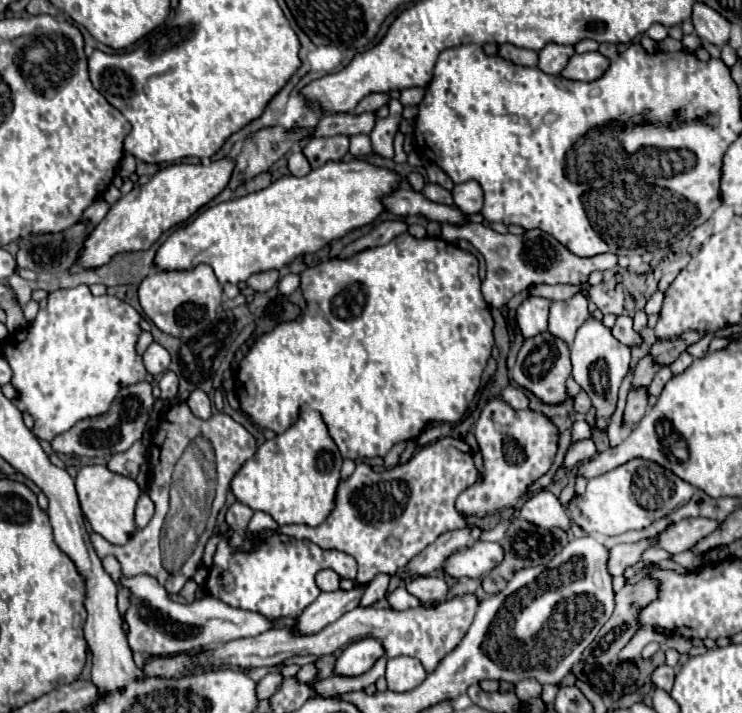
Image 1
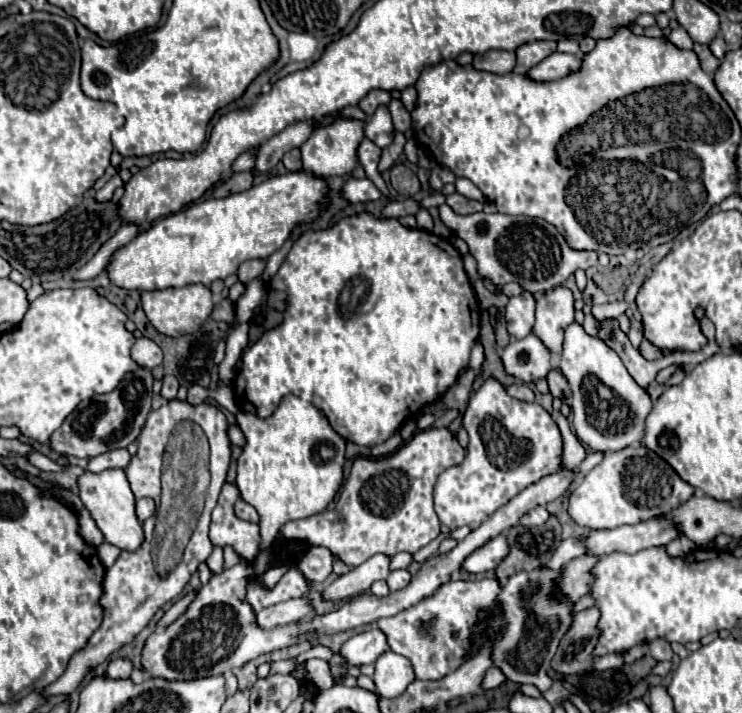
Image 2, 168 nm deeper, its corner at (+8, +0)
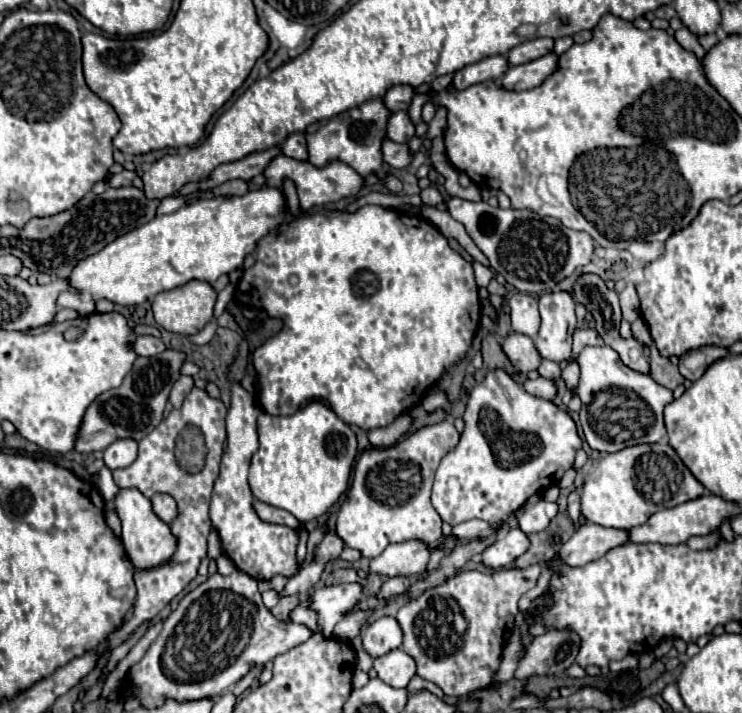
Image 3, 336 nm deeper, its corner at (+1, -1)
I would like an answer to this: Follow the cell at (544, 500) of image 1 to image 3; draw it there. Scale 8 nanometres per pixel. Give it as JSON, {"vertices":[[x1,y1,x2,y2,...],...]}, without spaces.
{"vertices":[[541,499,537,505,533,505,531,509,527,509,521,517,519,517,519,527,521,531,529,533,537,533,547,529,547,525,551,523,551,519,557,515,557,503,549,503,545,499]]}

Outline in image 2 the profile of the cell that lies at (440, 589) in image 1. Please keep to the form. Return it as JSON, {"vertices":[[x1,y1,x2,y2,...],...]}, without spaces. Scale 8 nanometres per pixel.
{"vertices":[[396,570,396,572,390,572,386,582,388,582,390,590,402,590,412,582,412,574,408,570]]}

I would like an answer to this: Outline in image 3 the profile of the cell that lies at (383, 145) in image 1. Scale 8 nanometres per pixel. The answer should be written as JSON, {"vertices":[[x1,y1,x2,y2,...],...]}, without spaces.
{"vertices":[[397,111,389,117,389,131,387,137,395,143,407,143,415,135,415,125,407,111]]}

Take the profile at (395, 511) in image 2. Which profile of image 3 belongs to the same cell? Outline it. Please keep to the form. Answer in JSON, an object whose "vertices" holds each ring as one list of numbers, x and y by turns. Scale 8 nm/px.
{"vertices":[[447,417,437,425,405,435,399,443,387,449,363,451,353,471,351,489,337,517,337,535,345,541,345,545,359,549,363,557,373,559,391,543,409,539,433,543,441,539,441,517,433,509,429,495,441,455,449,453,457,445,457,439,459,433,453,427,453,419]]}

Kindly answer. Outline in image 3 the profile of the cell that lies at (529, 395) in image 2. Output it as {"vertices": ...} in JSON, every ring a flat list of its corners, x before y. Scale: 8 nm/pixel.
{"vertices":[[537,377,537,379,527,379,525,381,525,391,535,395,535,397,541,397,541,399,555,399,557,395,557,383,553,379,545,379,545,377]]}

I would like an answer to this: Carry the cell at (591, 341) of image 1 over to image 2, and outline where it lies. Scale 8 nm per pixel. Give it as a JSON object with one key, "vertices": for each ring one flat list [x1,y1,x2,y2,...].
{"vertices":[[576,322,570,324,564,336,560,370,572,386,572,418,574,418,572,422,574,422,574,430,580,442,588,444,592,450,598,450,598,452,616,452,642,440,644,420,648,412,652,410,652,402,644,402,646,392,630,378,622,360,606,342,602,342,598,336,586,334,580,324]]}

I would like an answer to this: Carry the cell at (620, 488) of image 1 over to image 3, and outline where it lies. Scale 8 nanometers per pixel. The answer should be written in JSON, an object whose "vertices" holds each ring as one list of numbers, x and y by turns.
{"vertices":[[667,441,651,445,633,445,617,453,603,455,603,459,589,471,583,493,581,513,591,523,615,529,629,529,637,523,645,523,649,515,681,505,685,501,705,495,705,487,693,477,675,449]]}

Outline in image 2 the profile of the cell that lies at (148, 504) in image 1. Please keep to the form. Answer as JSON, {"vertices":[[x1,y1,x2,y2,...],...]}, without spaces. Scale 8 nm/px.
{"vertices":[[140,498,140,500,136,500,136,516,138,516,140,522,144,522,146,518,150,518,150,516,154,514,154,510,156,510,154,500,150,500,150,498]]}

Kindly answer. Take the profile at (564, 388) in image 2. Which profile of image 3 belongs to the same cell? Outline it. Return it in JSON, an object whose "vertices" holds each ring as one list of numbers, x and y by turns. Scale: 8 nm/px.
{"vertices":[[541,359,541,365,537,367,537,371,539,371,541,377,547,377,547,379,561,379,561,367,559,367,555,361]]}

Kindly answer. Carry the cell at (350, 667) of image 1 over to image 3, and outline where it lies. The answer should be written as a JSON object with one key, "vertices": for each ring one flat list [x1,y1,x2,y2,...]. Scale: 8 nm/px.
{"vertices":[[381,617,363,631,363,647,371,657,381,657,401,647,403,631,395,617]]}

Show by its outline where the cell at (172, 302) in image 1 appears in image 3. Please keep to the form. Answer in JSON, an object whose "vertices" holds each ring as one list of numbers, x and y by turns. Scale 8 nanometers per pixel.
{"vertices":[[189,281,153,299,155,321,173,333,195,335,213,319,217,293,205,281]]}

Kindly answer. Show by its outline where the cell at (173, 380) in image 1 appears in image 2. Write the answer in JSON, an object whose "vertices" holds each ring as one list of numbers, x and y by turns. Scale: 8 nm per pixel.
{"vertices":[[164,376,162,378,162,396,166,400,174,400,176,398,176,392,178,392,178,380,174,376]]}

